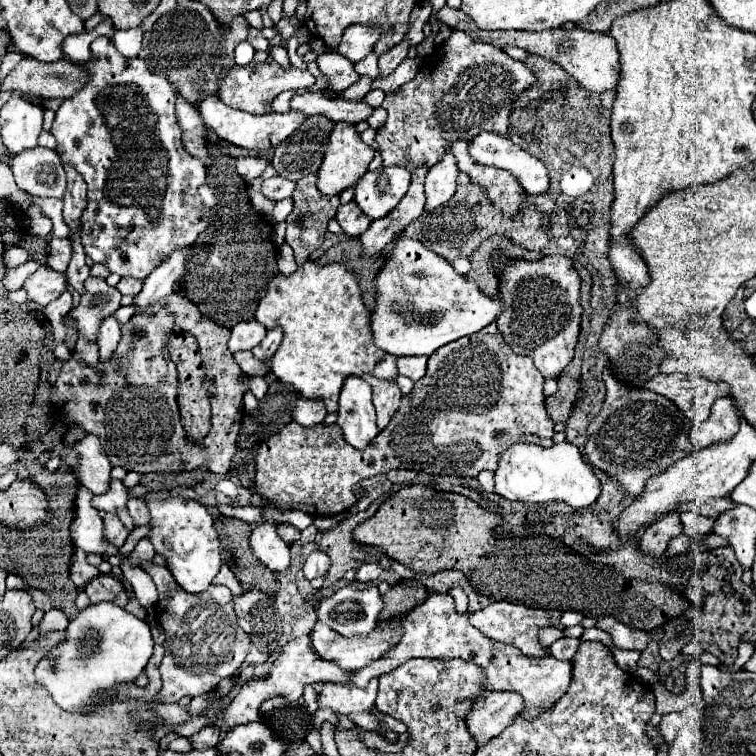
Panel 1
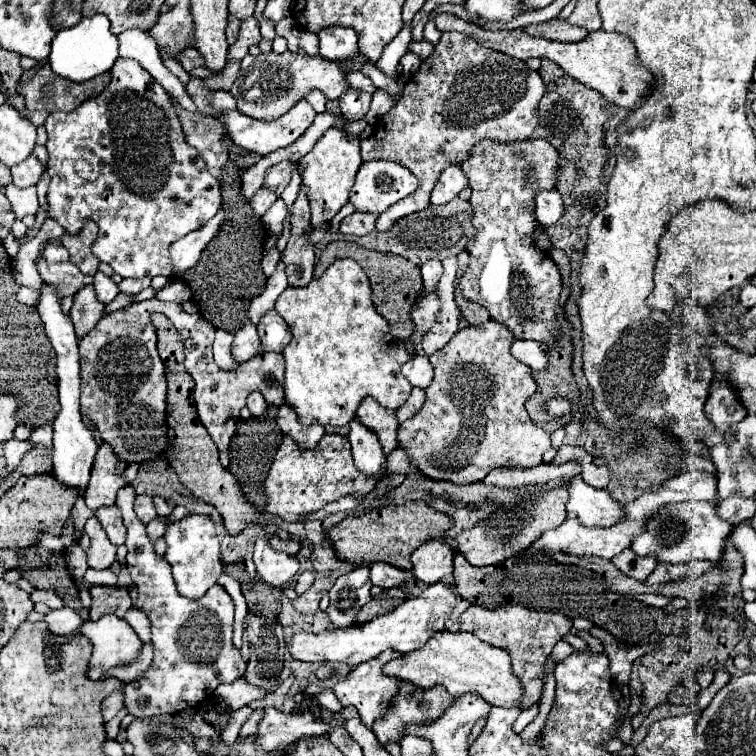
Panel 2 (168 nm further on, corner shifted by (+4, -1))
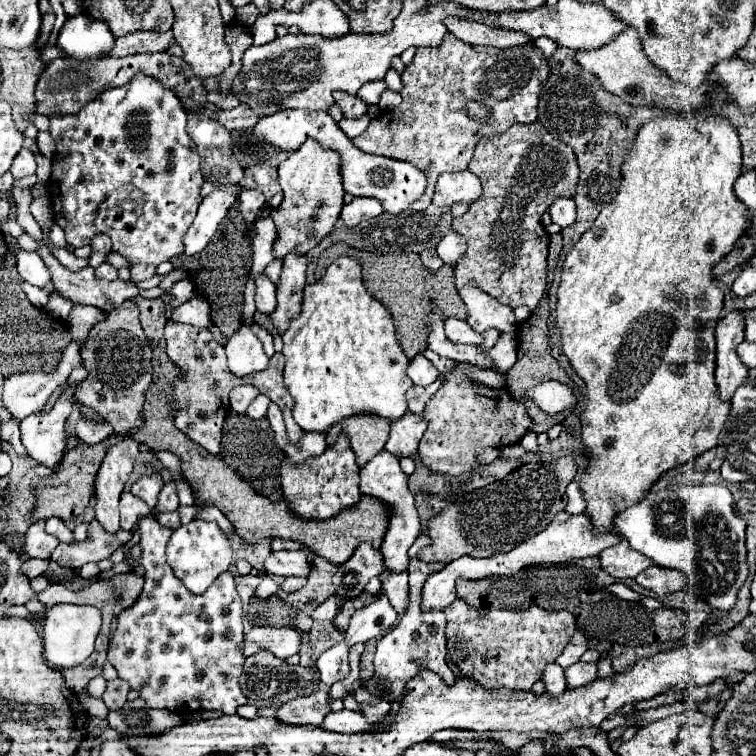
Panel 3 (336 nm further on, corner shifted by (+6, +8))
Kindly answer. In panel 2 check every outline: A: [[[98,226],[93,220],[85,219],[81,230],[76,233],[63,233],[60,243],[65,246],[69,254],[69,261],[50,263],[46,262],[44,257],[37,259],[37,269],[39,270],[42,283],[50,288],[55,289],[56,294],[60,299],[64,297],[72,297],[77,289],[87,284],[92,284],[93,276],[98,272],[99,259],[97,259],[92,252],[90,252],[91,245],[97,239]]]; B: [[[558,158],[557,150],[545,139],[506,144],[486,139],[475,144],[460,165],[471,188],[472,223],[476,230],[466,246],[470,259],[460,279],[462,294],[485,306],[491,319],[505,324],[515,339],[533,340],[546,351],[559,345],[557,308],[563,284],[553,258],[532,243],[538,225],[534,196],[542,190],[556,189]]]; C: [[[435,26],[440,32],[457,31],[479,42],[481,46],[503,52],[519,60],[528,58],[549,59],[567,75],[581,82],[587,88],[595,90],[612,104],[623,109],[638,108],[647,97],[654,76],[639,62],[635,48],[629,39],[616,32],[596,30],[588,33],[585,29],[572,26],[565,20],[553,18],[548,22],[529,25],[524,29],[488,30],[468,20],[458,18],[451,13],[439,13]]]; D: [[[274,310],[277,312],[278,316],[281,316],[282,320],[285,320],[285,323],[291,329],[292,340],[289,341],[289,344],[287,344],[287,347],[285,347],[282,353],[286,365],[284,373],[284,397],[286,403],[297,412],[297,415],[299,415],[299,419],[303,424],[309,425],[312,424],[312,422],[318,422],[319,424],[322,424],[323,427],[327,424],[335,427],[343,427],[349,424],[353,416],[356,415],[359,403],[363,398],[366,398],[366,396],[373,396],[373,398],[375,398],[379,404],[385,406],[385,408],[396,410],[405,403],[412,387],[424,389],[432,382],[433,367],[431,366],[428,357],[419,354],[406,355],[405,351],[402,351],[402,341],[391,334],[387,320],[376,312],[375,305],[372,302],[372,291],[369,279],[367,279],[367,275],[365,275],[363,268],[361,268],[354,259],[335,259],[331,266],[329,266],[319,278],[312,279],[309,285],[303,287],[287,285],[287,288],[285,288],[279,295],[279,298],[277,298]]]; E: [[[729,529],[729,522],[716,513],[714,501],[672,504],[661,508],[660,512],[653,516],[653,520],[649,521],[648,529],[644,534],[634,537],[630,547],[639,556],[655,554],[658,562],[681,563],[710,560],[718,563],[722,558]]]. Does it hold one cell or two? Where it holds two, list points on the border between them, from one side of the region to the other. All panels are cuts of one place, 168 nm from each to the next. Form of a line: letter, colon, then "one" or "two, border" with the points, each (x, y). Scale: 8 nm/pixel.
A: two, border (69, 261), (83, 273), (92, 276)
B: one
C: two, border (524, 28), (531, 35), (558, 41), (574, 41), (588, 34)
D: two, border (412, 357), (406, 360), (399, 369), (400, 373), (412, 386)
E: one

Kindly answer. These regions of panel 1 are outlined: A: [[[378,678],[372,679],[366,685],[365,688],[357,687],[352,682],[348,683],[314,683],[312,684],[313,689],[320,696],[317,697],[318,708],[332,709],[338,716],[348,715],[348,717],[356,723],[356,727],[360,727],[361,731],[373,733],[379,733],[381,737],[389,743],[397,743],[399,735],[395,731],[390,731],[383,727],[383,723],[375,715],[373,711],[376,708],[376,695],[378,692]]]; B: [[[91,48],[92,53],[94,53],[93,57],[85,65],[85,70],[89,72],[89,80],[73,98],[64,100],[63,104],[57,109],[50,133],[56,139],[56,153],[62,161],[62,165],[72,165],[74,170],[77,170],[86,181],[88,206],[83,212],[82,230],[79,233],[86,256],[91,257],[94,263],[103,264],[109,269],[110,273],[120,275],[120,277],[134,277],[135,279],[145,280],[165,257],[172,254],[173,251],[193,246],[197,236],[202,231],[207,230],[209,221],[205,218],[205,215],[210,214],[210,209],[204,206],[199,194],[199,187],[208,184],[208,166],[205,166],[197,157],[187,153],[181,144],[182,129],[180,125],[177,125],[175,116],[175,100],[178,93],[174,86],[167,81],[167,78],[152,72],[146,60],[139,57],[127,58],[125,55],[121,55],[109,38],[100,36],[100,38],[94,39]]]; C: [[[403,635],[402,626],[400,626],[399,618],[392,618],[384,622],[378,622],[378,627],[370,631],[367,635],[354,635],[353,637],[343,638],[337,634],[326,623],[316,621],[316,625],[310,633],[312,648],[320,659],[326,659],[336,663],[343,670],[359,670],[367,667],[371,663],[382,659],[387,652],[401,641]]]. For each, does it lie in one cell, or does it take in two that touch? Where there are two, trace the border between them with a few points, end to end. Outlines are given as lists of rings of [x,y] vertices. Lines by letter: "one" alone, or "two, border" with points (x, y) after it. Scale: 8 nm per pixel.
A: one
B: one
C: one

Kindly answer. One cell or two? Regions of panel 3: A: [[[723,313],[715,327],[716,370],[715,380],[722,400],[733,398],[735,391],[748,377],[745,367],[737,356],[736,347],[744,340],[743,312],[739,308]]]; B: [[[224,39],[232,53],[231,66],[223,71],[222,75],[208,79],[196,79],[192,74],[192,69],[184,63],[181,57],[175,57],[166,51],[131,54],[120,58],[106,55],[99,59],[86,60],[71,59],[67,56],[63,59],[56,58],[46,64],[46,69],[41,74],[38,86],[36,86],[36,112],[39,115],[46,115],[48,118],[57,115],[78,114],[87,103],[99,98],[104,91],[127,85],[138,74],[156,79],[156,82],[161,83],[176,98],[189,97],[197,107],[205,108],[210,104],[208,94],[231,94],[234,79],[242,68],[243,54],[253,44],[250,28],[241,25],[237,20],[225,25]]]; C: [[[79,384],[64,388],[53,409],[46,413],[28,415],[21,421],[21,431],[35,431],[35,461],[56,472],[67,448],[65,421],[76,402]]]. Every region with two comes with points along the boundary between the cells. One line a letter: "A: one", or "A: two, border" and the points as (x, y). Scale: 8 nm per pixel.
A: one
B: one
C: one

